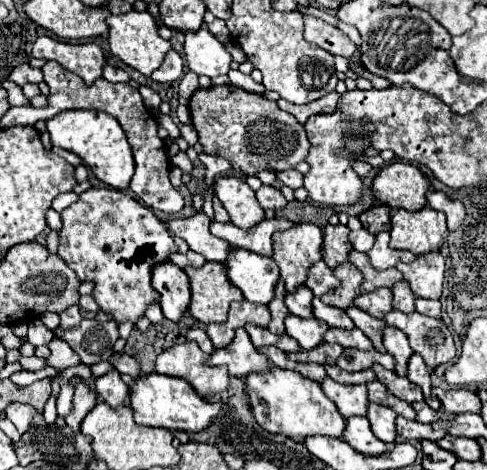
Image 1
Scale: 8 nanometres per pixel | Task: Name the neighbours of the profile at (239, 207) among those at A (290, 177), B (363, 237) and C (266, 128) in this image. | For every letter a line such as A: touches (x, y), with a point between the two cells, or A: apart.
A: apart
B: apart
C: touches (237, 174)

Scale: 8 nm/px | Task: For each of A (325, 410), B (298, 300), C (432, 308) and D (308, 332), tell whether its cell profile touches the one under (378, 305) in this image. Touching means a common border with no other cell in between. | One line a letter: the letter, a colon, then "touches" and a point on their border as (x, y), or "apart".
A: apart
B: apart
C: apart
D: apart

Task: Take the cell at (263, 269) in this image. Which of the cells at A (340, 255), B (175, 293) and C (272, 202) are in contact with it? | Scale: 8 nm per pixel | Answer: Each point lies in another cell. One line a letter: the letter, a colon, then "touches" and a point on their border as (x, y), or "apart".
A: apart
B: apart
C: apart

